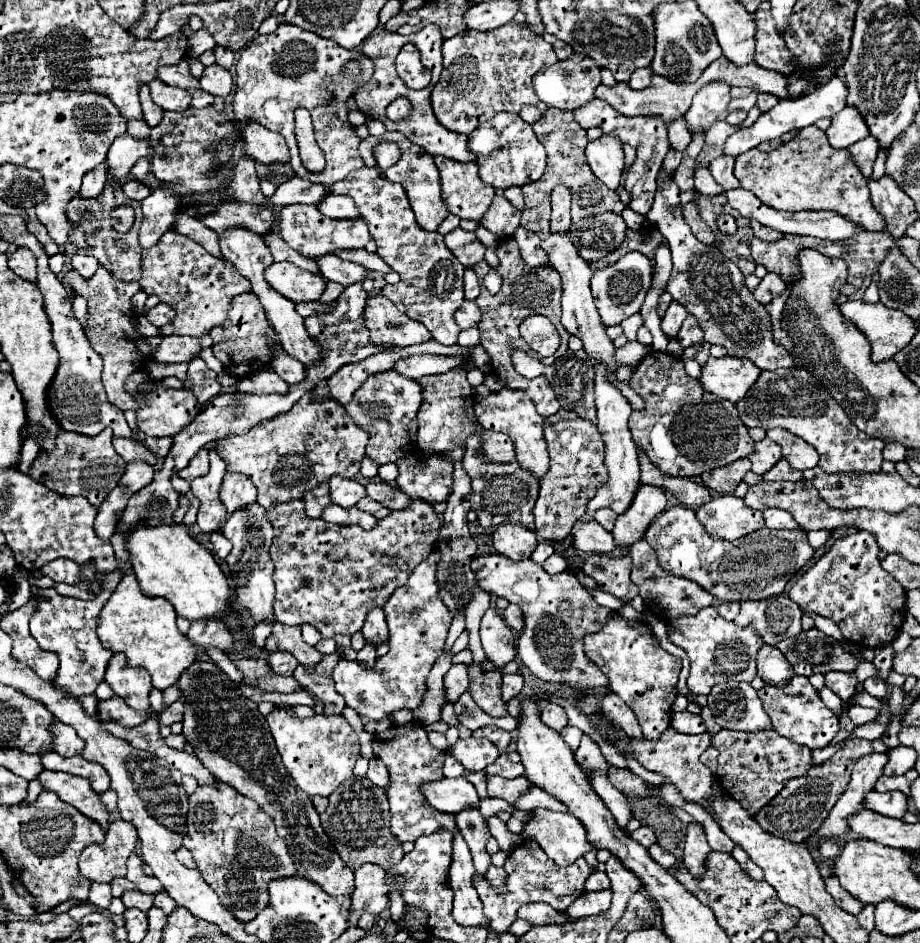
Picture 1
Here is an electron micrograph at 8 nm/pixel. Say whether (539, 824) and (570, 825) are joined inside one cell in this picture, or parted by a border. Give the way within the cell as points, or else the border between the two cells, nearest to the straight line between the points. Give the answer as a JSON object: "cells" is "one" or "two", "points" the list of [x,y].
{"cells":"one","points":[[555,826]]}

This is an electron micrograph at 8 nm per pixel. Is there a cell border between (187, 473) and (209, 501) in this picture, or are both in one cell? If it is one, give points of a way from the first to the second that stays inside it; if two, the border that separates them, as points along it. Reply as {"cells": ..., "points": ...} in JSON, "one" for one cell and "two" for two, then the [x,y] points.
{"cells":"two","points":[[190,483],[194,478],[205,476],[208,473],[208,450]]}

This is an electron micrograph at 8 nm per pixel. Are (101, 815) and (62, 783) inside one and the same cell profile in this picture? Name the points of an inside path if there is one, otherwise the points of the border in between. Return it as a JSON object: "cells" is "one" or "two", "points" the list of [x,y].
{"cells":"one","points":[[79,804]]}

